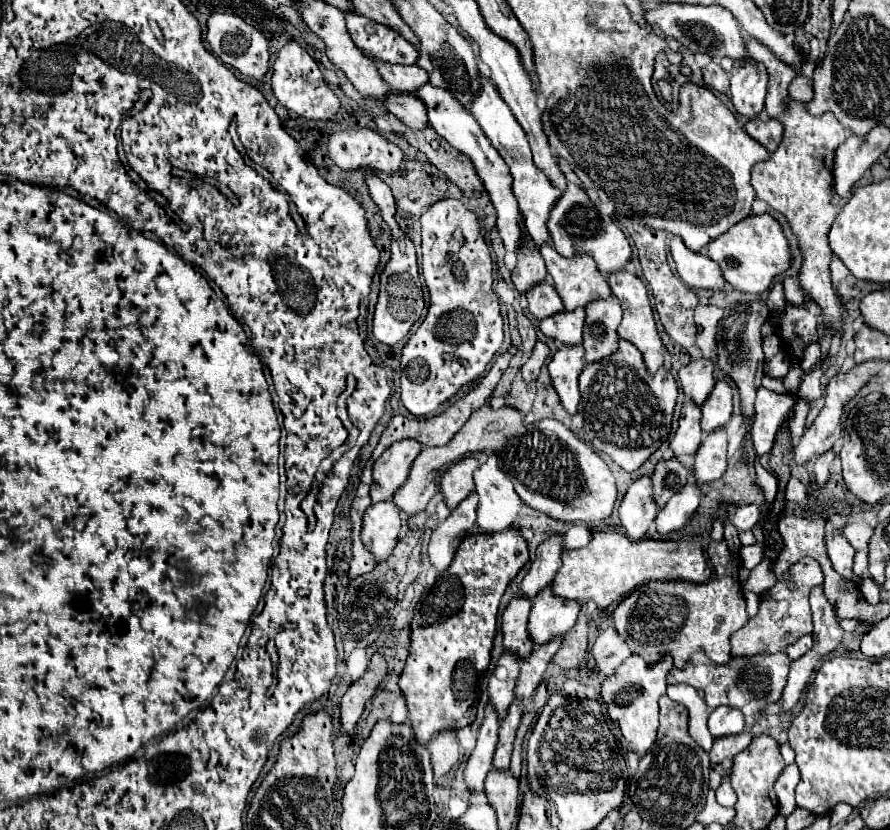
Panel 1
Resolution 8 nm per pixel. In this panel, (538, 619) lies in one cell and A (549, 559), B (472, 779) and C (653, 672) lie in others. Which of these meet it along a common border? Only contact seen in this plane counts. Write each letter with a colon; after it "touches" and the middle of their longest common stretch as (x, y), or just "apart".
A: touches (539, 591)
B: apart
C: apart

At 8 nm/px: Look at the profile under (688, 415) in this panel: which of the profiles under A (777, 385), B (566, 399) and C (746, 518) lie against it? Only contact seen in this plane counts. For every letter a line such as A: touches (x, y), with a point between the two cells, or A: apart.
A: apart
B: apart
C: apart

